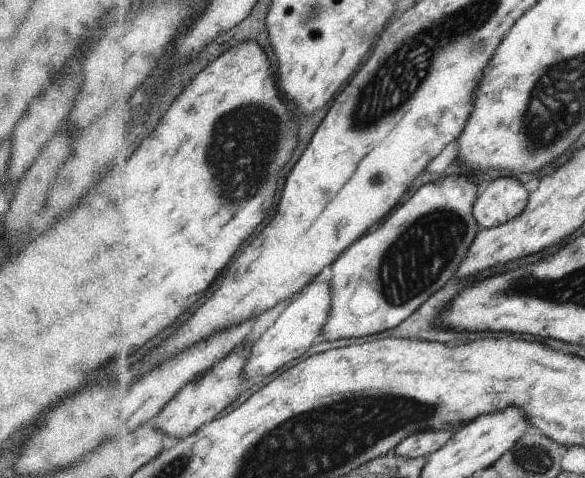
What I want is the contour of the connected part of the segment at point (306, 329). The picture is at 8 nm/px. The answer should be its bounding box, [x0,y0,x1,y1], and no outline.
[245,277,333,385]

